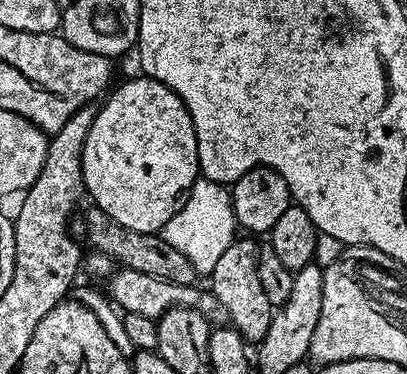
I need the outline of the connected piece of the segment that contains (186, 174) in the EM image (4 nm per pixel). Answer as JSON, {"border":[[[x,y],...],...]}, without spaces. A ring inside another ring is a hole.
{"border":[[[135,76],[120,86],[117,84],[103,98],[104,106],[101,104],[97,108],[94,123],[90,123],[90,135],[86,135],[86,143],[82,147],[82,175],[87,196],[96,200],[93,201],[95,208],[101,209],[123,229],[160,233],[180,208],[181,200],[192,184],[201,176],[198,139],[190,111],[180,96],[152,77]]]}

